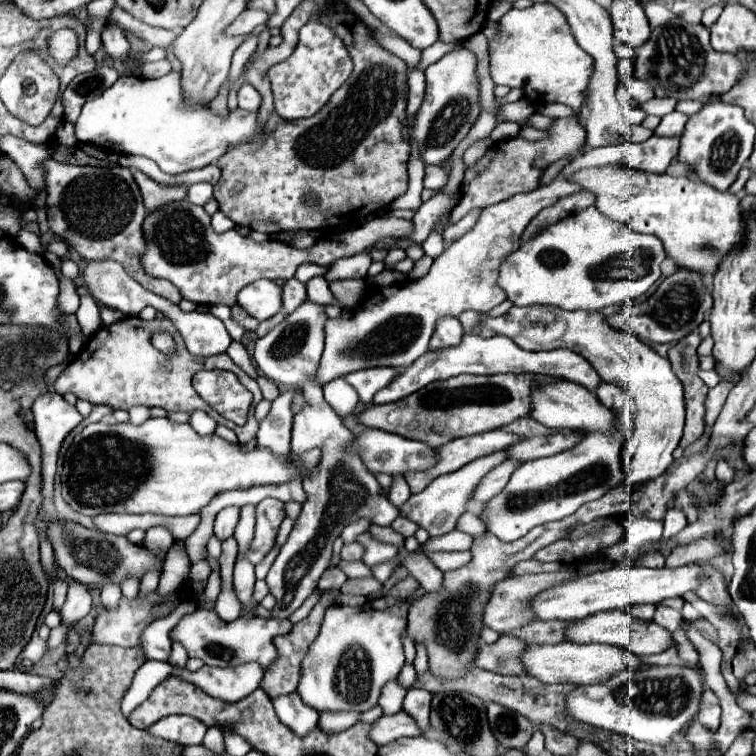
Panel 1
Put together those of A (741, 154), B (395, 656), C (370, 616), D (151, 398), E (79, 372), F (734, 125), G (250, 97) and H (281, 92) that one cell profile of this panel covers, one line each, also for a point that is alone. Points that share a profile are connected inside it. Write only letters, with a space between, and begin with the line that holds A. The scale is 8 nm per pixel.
A F
B C
D E
G
H

